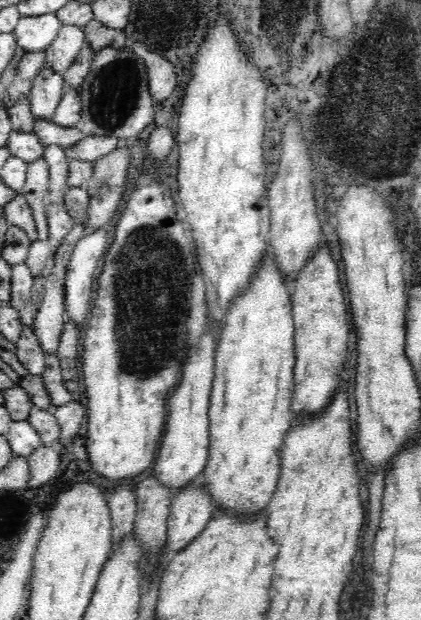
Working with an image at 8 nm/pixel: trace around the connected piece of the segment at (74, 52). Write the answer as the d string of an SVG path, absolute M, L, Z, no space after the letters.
M62 25L56 39L45 49L45 63L52 71L63 74L74 63L84 42L83 28L76 25Z

